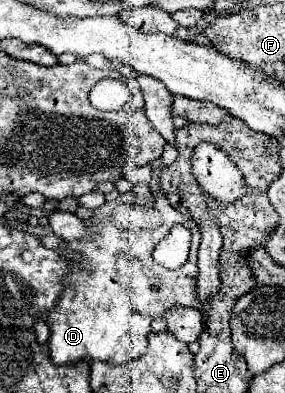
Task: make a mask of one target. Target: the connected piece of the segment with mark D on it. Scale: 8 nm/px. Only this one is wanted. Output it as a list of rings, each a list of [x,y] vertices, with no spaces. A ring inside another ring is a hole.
[[[133,193],[119,195],[103,207],[97,207],[89,225],[99,227],[99,231],[85,241],[67,241],[67,249],[81,255],[83,261],[69,263],[69,273],[63,277],[67,287],[59,295],[55,309],[47,315],[51,331],[49,347],[55,365],[79,359],[101,359],[115,365],[129,363],[147,349],[153,319],[163,317],[171,307],[201,307],[195,293],[201,233],[199,227],[191,223],[191,217],[181,215],[164,196],[157,193],[151,195],[151,199],[137,199]],[[177,223],[191,231],[189,259],[181,269],[169,271],[155,263],[151,253]]]

